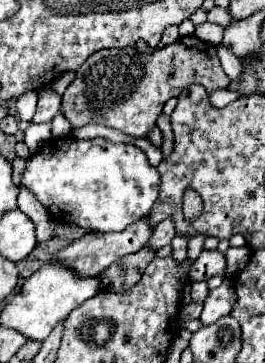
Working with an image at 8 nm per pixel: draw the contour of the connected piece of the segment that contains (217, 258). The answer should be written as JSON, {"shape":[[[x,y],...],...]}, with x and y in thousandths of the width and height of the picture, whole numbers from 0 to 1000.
{"shape":[[[766,689],[758,705],[728,722],[713,766],[721,771],[789,771],[804,760],[849,766],[849,733],[857,716],[826,689]]]}

